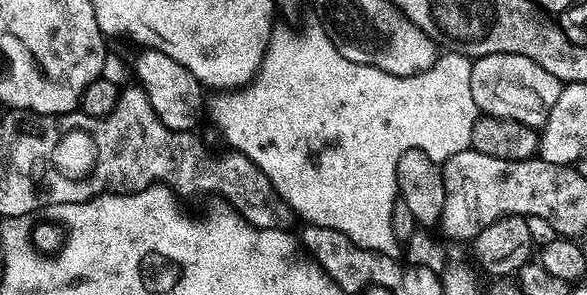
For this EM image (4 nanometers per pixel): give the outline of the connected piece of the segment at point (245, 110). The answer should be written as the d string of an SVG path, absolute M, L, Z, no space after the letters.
M318 21L303 23L300 27L279 27L272 26L269 45L263 53L263 60L250 82L243 83L242 86L236 86L234 89L223 89L218 93L212 94L209 99L209 119L215 122L217 130L223 134L223 139L228 148L240 151L243 155L249 157L265 177L273 185L276 196L282 202L286 203L288 208L295 210L309 223L316 228L322 229L328 227L337 233L345 233L349 241L361 245L370 251L376 251L379 255L398 256L400 240L395 238L391 218L393 217L393 205L397 202L399 186L397 185L397 161L401 153L409 149L417 149L421 153L429 156L434 163L444 164L448 159L455 155L461 155L471 146L473 137L473 125L479 119L481 114L478 105L473 101L473 88L469 86L469 73L471 72L472 60L465 55L458 55L456 51L447 51L440 54L435 60L434 67L427 71L418 73L403 73L399 75L395 71L383 71L380 67L374 67L371 63L354 63L349 61L349 57L341 57L329 41L325 29Z

